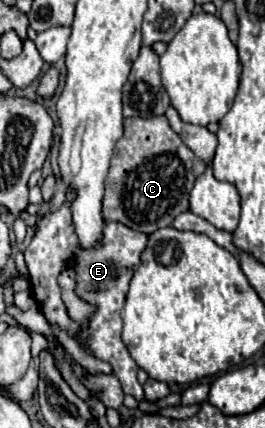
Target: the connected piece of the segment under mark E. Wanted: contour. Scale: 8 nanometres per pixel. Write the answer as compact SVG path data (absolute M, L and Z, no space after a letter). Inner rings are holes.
M68 190L64 204L56 212L48 212L40 218L36 234L26 248L26 266L30 272L30 290L46 316L50 326L58 326L64 330L70 338L80 338L80 334L86 330L86 338L82 342L84 350L92 356L108 362L114 368L116 378L122 384L124 394L132 394L138 402L146 400L144 388L136 380L138 366L132 360L128 348L124 346L120 332L122 332L122 320L120 312L124 308L124 300L128 294L128 284L140 264L140 256L148 244L148 234L132 230L120 222L108 222L102 232L102 240L94 244L92 248L80 248L76 240L76 228L72 224L72 200L76 200L76 194ZM74 266L76 270L76 294L94 306L94 312L88 316L86 324L80 324L68 316L68 308L60 296L60 284L58 276L64 268Z

